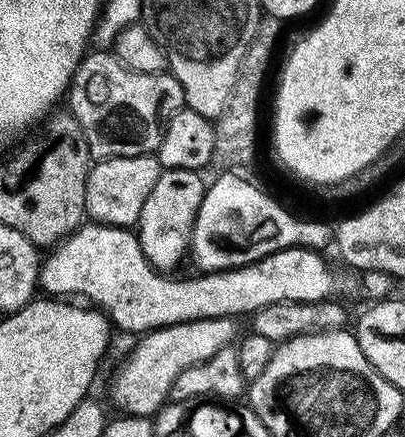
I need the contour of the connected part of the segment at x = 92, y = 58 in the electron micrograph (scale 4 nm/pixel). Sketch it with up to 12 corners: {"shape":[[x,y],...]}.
{"shape":[[88,51],[71,77],[69,111],[93,120],[97,100],[184,107],[177,78],[129,70]]}

